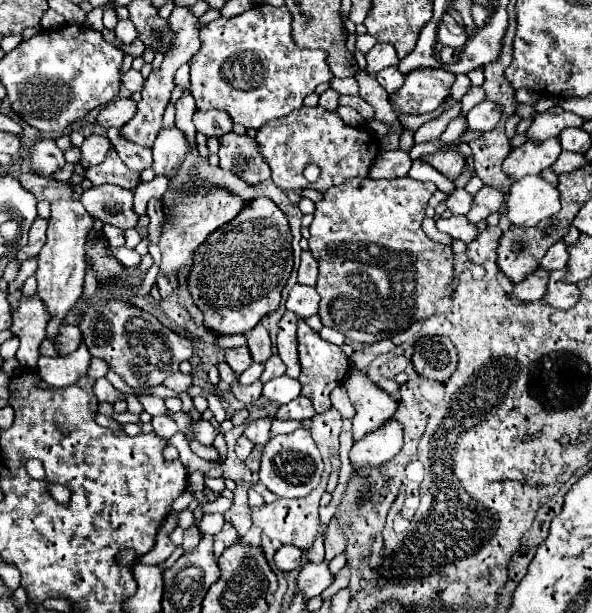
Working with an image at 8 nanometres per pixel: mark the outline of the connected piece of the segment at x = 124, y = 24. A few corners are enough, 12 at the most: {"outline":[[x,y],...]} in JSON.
{"outline":[[118,20],[114,32],[123,44],[138,36],[130,20]]}

